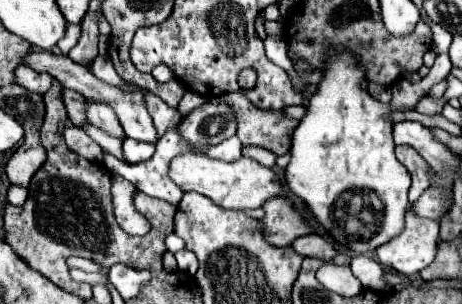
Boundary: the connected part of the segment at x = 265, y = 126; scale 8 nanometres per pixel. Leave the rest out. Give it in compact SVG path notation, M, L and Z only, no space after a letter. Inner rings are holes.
M248 68L243 70L238 76L241 91L229 93L229 95L221 95L215 101L221 101L221 103L233 107L233 113L237 115L237 137L241 139L243 145L259 145L259 147L265 147L265 149L277 153L277 155L285 155L289 151L289 133L291 133L291 129L297 127L297 119L289 119L281 111L257 109L244 95L245 90L255 87L256 80L257 75L254 69ZM250 77L254 77L255 79L251 79L250 82Z

